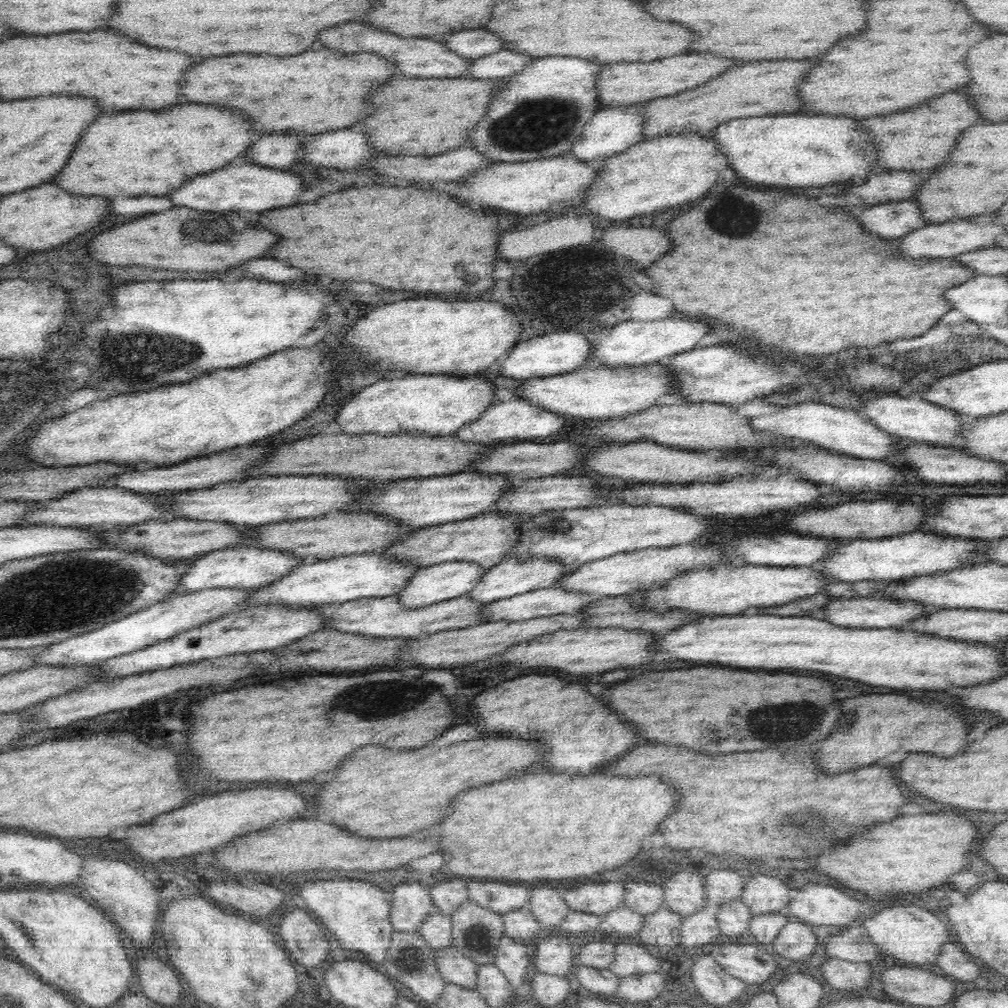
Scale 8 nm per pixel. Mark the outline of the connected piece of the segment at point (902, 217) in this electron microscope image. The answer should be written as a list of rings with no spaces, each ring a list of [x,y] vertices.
[[[898,202],[898,204],[882,204],[868,208],[860,214],[860,222],[870,234],[884,238],[902,238],[922,226],[926,220],[914,202]]]

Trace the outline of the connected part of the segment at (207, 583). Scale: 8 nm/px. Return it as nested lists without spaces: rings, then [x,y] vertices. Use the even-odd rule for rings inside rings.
[[[228,547],[219,551],[212,551],[194,560],[193,565],[180,578],[178,590],[170,595],[183,592],[196,592],[207,588],[251,589],[276,582],[288,576],[294,568],[302,564],[302,559],[292,553],[274,551],[258,547]]]

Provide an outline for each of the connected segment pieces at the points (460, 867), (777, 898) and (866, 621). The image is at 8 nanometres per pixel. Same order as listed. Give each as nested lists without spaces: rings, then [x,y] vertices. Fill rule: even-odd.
[[[556,771],[536,772],[536,774],[526,773],[520,774],[517,778],[522,780],[500,780],[500,782],[492,782],[486,784],[482,788],[474,788],[470,792],[464,792],[462,796],[456,798],[454,802],[454,810],[446,816],[444,822],[436,824],[432,828],[432,832],[436,836],[440,836],[440,850],[454,854],[452,860],[443,868],[442,873],[447,874],[450,878],[463,879],[466,881],[478,880],[496,880],[506,884],[554,884],[568,878],[580,878],[580,876],[604,876],[607,870],[618,868],[633,860],[639,852],[644,848],[644,838],[652,836],[654,832],[658,832],[658,826],[664,822],[664,818],[676,810],[678,804],[678,794],[674,788],[670,788],[664,780],[660,780],[660,776],[652,774],[652,776],[608,776],[608,774],[590,774],[572,775],[560,774]]]
[[[760,874],[754,878],[746,876],[739,899],[750,909],[753,916],[769,912],[786,914],[790,900],[789,887],[784,886],[776,876]]]
[[[879,596],[859,597],[851,599],[841,598],[839,601],[832,601],[825,608],[824,620],[838,626],[850,628],[896,628],[902,624],[910,624],[916,618],[922,618],[929,613],[935,612],[939,608],[924,606],[922,603],[908,601],[906,599],[896,601],[896,599],[884,599]]]

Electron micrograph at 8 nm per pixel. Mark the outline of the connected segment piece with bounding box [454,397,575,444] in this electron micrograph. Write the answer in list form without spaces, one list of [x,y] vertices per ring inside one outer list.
[[[514,397],[510,401],[500,402],[496,406],[492,406],[474,422],[470,422],[463,426],[454,436],[464,440],[465,442],[476,442],[480,444],[500,444],[502,441],[508,440],[522,440],[525,442],[540,442],[546,440],[554,434],[560,434],[566,430],[566,426],[575,424],[569,418],[560,413],[546,411],[546,409],[538,406],[533,406],[526,400]]]

